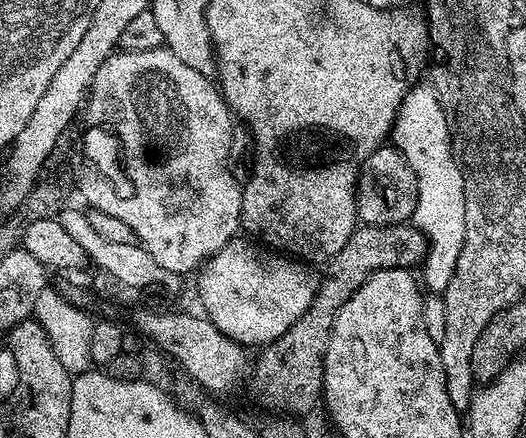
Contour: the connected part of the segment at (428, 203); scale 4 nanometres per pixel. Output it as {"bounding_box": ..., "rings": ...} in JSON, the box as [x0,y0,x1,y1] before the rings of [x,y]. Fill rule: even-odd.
{"bounding_box":[390,83,466,343],"rings":[[[420,83],[404,96],[404,104],[400,107],[400,114],[396,117],[390,137],[391,140],[396,140],[393,141],[395,148],[410,163],[418,179],[418,203],[410,221],[423,233],[424,240],[428,243],[428,254],[422,262],[423,288],[436,292],[436,297],[424,297],[422,319],[426,319],[426,331],[430,331],[430,339],[439,343],[442,335],[446,335],[446,307],[440,294],[443,294],[444,288],[450,283],[454,267],[458,263],[458,255],[462,251],[466,231],[466,203],[464,172],[452,151],[452,136],[448,134],[446,115],[438,103],[435,89]]]}

